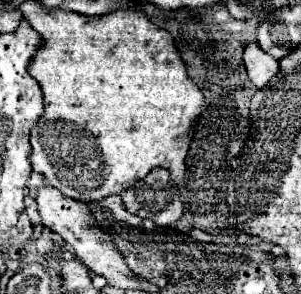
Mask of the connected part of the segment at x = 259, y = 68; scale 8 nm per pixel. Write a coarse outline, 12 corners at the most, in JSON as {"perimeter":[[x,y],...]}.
{"perimeter":[[256,42],[244,50],[252,84],[266,86],[278,74],[278,60]]}

